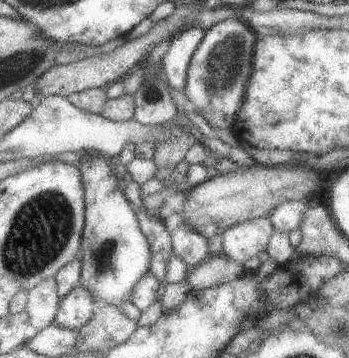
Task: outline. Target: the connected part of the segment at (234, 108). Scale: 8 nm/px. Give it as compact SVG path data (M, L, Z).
M223 19L205 31L199 45L191 53L191 59L185 69L185 85L181 93L190 103L192 109L205 119L212 128L232 133L231 125L235 121L239 105L243 101L250 65L255 34L239 19Z

